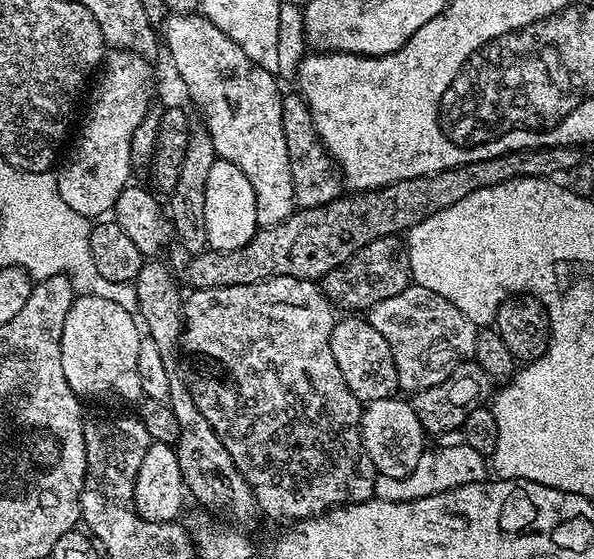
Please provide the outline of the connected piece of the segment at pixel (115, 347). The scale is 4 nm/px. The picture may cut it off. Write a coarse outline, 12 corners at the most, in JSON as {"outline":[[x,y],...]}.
{"outline":[[79,294],[61,363],[79,397],[143,398],[135,314]]}

